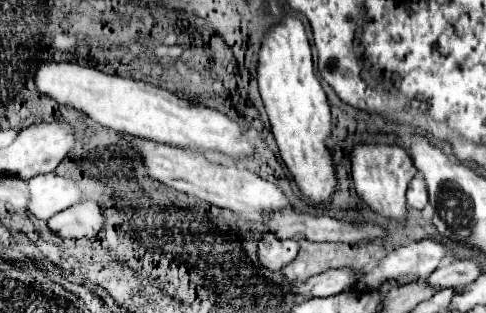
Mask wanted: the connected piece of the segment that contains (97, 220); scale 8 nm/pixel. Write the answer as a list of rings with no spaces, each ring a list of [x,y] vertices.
[[[93,201],[75,203],[73,207],[53,215],[47,221],[47,227],[51,233],[69,237],[69,239],[97,235],[101,225],[103,225],[103,215],[99,211],[99,205]]]

